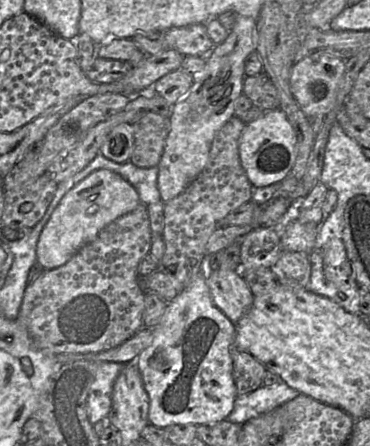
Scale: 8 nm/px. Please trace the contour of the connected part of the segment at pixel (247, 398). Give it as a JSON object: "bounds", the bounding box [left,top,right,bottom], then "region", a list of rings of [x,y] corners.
{"bounds":[226,381,299,424],"region":[[[284,381],[269,386],[262,385],[250,393],[237,396],[233,409],[226,420],[244,424],[250,419],[273,411],[299,394]]]}

